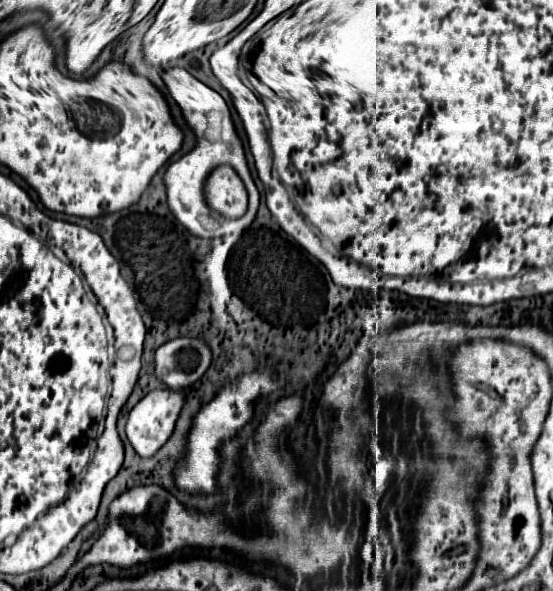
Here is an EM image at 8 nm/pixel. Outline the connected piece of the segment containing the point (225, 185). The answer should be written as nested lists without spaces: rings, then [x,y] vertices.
[[[230,166],[216,168],[206,180],[208,204],[226,218],[240,218],[248,206],[248,194]]]

